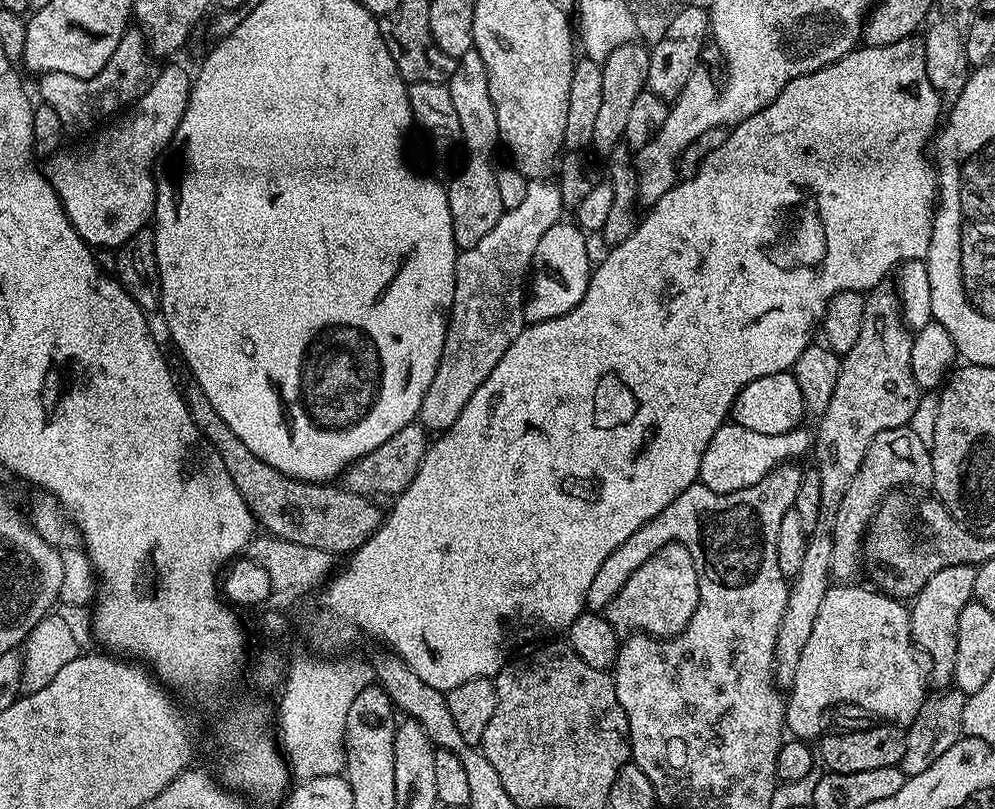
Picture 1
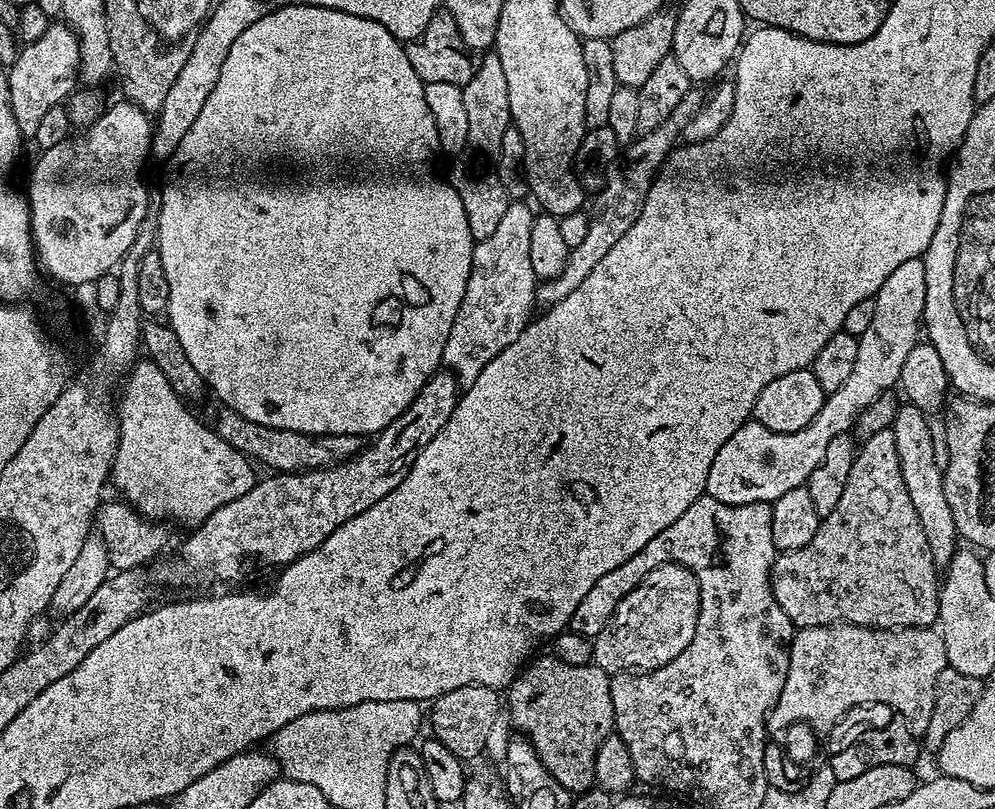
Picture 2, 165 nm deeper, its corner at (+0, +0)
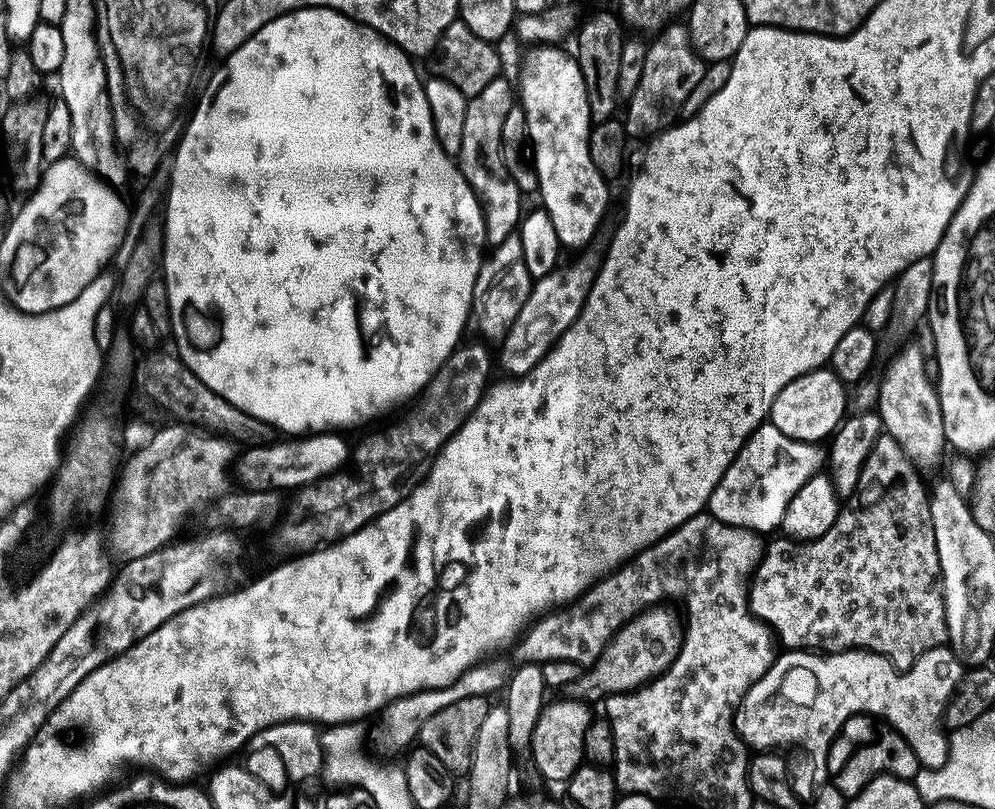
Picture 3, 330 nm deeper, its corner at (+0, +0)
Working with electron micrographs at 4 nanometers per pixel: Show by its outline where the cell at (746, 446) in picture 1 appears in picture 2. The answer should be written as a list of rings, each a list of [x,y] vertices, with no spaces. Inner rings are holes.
[[[923,259],[902,262],[874,297],[874,318],[866,334],[858,337],[858,362],[854,374],[836,392],[827,393],[818,418],[797,432],[775,432],[755,422],[744,424],[730,438],[726,446],[714,454],[710,478],[706,478],[705,493],[727,504],[772,504],[782,494],[805,487],[826,445],[840,432],[851,433],[861,412],[885,395],[887,388],[900,383],[902,366],[922,336],[924,303],[926,302],[926,266]]]

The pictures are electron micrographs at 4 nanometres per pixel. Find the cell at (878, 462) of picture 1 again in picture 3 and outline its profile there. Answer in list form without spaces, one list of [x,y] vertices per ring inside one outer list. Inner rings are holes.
[[[886,434],[880,435],[878,442],[870,450],[866,462],[862,466],[862,474],[858,478],[858,486],[854,494],[843,501],[838,518],[830,530],[826,530],[824,536],[813,540],[793,543],[792,549],[788,549],[789,541],[779,538],[773,544],[769,543],[764,549],[764,557],[756,565],[755,572],[750,577],[748,586],[748,606],[752,613],[772,629],[775,639],[788,650],[843,650],[846,648],[865,648],[867,652],[882,654],[903,670],[911,668],[912,663],[917,660],[926,650],[941,647],[947,641],[948,631],[944,621],[944,593],[940,590],[932,592],[938,584],[940,574],[940,559],[936,549],[934,538],[934,526],[930,518],[930,506],[928,505],[928,492],[922,488],[918,480],[919,473],[913,467],[906,454],[902,454],[902,446],[894,442]]]

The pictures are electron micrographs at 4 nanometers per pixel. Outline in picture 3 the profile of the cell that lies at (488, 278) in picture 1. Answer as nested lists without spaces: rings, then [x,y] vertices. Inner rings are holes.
[[[513,234],[506,238],[485,255],[484,264],[478,274],[478,282],[474,282],[470,317],[471,327],[476,327],[478,335],[485,336],[480,338],[485,341],[503,341],[508,335],[510,326],[518,318],[533,283],[534,277],[530,274],[530,270],[526,270],[526,258],[522,258],[522,242],[519,235]]]

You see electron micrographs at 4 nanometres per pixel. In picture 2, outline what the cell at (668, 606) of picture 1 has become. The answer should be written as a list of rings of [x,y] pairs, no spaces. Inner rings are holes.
[[[663,564],[618,602],[606,630],[591,641],[591,655],[597,668],[609,674],[653,672],[678,658],[696,633],[700,613],[698,578],[680,564]]]

